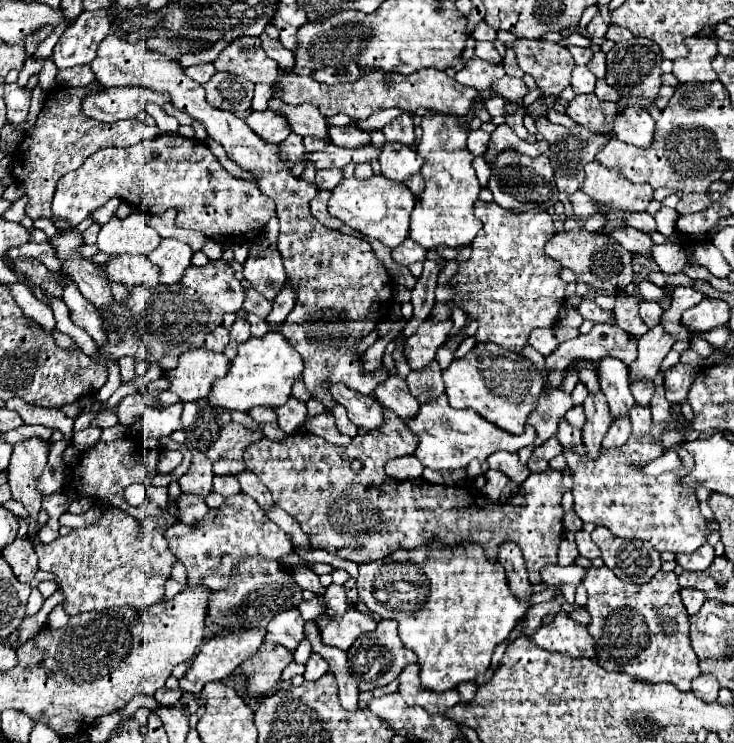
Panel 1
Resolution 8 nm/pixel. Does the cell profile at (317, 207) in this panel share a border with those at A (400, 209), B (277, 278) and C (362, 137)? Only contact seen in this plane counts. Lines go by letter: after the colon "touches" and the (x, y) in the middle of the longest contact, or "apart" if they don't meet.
A: touches (330, 213)
B: apart
C: apart

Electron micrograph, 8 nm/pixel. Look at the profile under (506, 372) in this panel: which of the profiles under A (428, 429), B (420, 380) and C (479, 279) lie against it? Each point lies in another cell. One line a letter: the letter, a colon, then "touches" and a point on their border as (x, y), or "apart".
A: touches (483, 417)
B: touches (442, 380)
C: touches (499, 345)

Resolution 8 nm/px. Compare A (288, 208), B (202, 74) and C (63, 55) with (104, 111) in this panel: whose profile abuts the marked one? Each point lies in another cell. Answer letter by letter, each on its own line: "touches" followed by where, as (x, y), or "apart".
A: touches (143, 86)
B: apart
C: apart

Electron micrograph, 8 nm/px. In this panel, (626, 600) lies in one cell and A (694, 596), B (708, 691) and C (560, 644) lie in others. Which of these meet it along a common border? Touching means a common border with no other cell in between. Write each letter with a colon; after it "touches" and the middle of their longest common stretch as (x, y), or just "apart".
A: touches (683, 603)
B: touches (693, 679)
C: touches (591, 640)

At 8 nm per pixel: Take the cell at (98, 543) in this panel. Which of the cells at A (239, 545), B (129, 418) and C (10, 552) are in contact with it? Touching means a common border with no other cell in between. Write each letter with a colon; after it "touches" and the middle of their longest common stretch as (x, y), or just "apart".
A: touches (168, 547)
B: apart
C: touches (37, 558)

